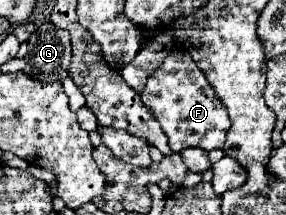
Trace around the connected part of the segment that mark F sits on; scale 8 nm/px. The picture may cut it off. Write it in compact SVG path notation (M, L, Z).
M170 52L166 60L160 64L160 68L148 78L140 96L146 108L154 112L174 152L180 152L184 148L202 148L206 152L214 148L224 148L228 132L226 108L216 98L214 88L210 86L210 82L200 72L200 68L188 52Z

